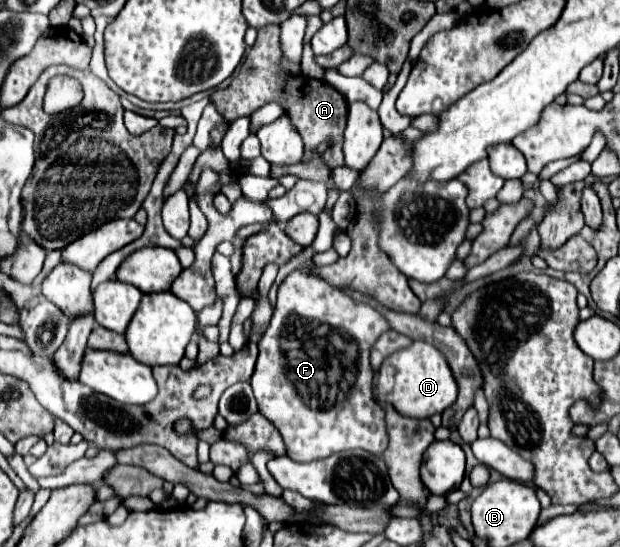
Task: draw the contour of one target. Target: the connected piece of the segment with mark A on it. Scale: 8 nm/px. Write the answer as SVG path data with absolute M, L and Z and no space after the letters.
M279 25L263 27L259 31L259 37L257 37L255 45L251 47L247 59L243 61L239 75L231 81L231 85L227 89L213 91L211 101L227 119L237 119L237 117L243 117L243 115L251 115L255 109L263 107L265 103L279 101L285 107L285 111L289 113L291 123L295 125L295 129L303 137L303 143L305 143L303 161L309 157L311 149L315 149L317 145L329 141L329 155L325 155L325 161L327 161L329 167L339 167L343 163L341 145L343 145L343 129L345 129L345 121L347 121L347 101L339 91L335 91L325 81L307 79L307 77L305 79L297 77L297 79L279 81L275 77L279 59L282 57L279 35L281 35Z

